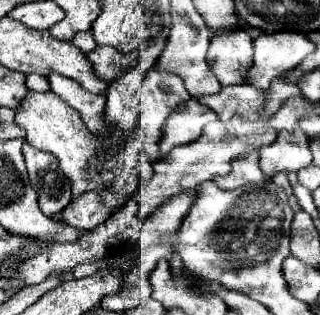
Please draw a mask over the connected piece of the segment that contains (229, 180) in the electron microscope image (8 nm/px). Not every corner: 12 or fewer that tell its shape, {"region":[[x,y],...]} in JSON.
{"region":[[258,151],[237,158],[231,172],[217,176],[221,188],[241,188],[261,184],[267,174],[261,172]]}

